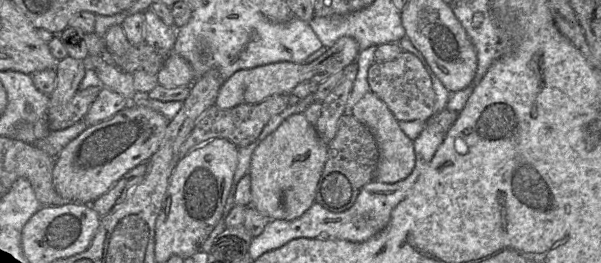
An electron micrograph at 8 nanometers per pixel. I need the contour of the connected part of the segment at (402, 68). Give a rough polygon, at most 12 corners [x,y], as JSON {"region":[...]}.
{"region":[[409,51],[368,70],[398,121],[427,121],[436,94]]}

